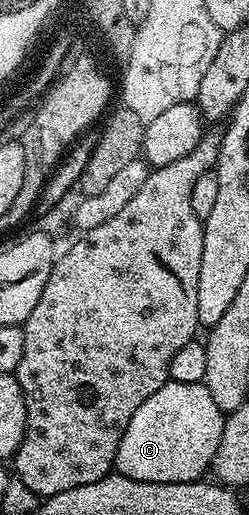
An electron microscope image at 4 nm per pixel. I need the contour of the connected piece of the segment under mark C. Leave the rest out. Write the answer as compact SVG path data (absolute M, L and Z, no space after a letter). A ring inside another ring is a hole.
M169 380L161 388L157 388L157 392L153 392L153 396L149 396L149 400L145 400L145 404L141 404L141 408L137 408L137 412L133 412L133 416L127 421L127 427L121 436L121 444L115 453L114 469L120 474L129 476L129 480L137 480L138 482L198 482L211 469L211 461L217 452L217 446L221 444L224 417L225 411L217 408L217 403L213 401L213 396L209 396L209 388L206 384L203 382L198 382L197 384L181 384L180 382Z

